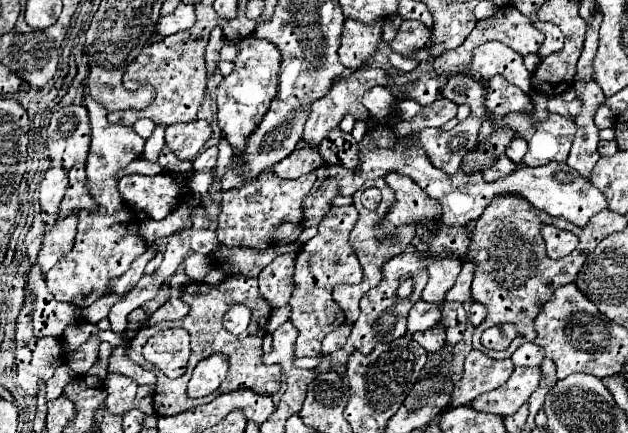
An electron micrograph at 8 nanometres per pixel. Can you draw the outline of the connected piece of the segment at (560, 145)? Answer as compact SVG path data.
M512 113L506 115L504 123L516 131L516 137L524 137L528 141L528 151L522 159L524 165L538 167L552 161L566 163L576 131L572 119L550 113L546 121L534 123L530 113Z

